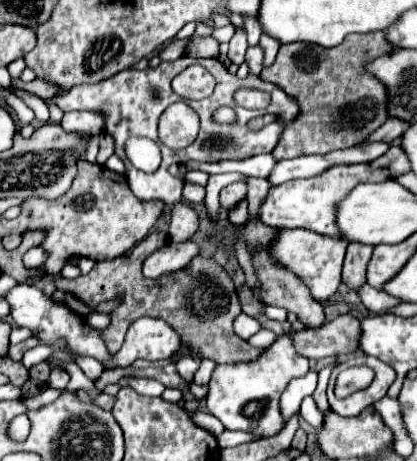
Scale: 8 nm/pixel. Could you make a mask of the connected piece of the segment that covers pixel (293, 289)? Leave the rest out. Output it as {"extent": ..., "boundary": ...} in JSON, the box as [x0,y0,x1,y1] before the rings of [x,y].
{"extent":[252,256,326,328],"boundary":[[[252,256],[252,262],[262,280],[262,302],[282,306],[298,316],[298,320],[306,328],[320,328],[326,320],[324,308],[316,302],[310,290],[300,282],[300,278],[292,278],[286,270],[278,270],[276,266],[268,266],[268,258]]]}

